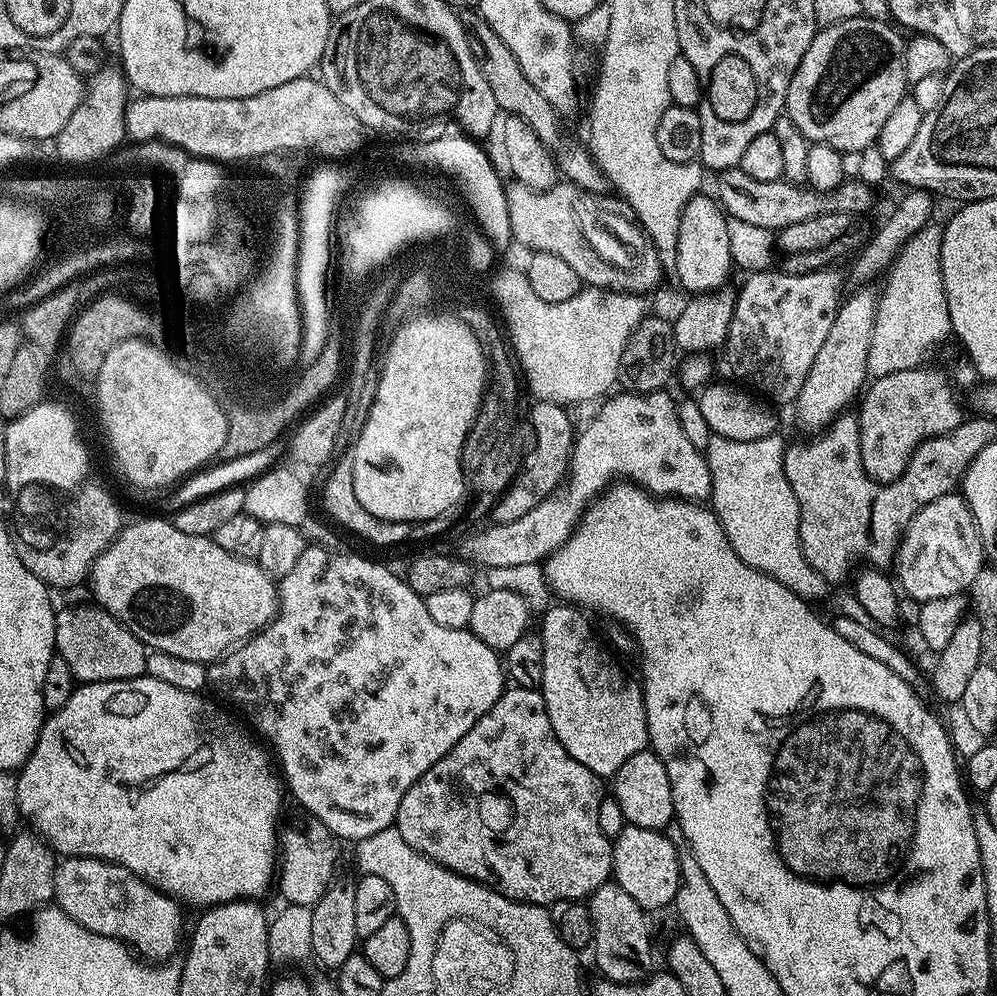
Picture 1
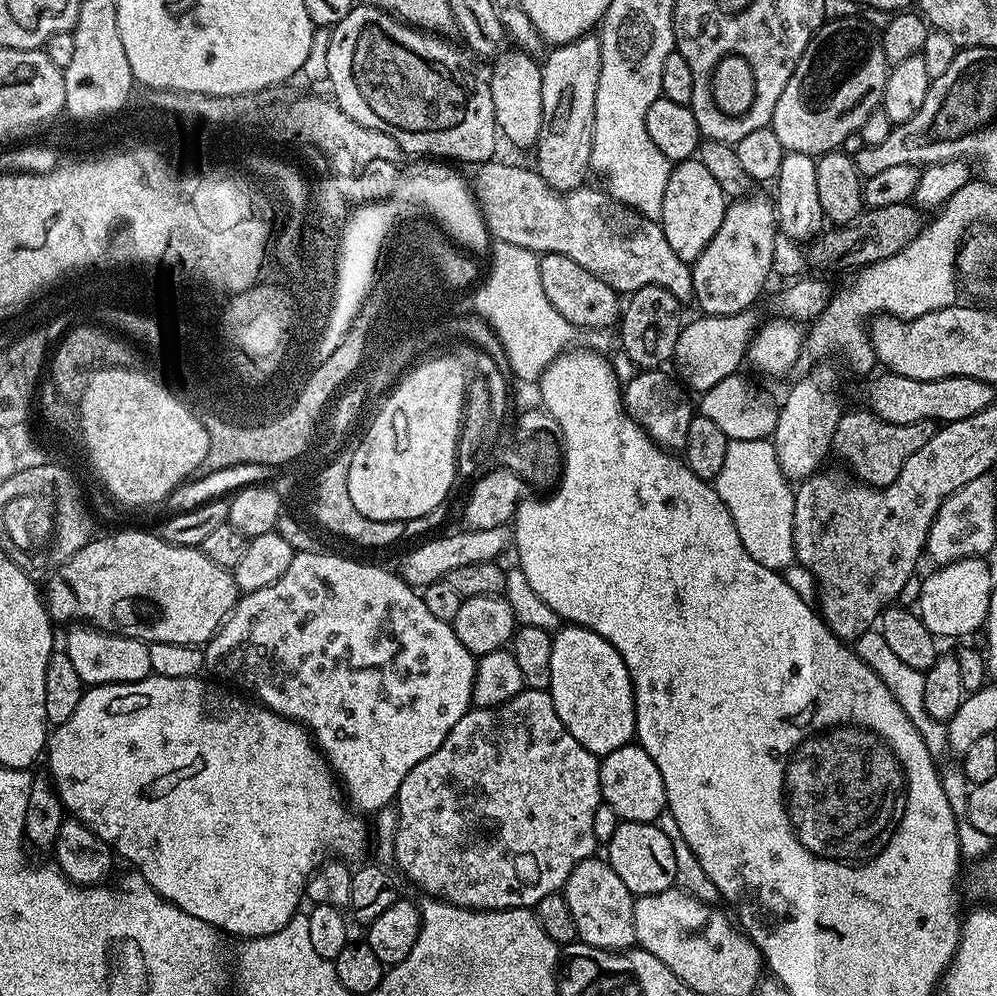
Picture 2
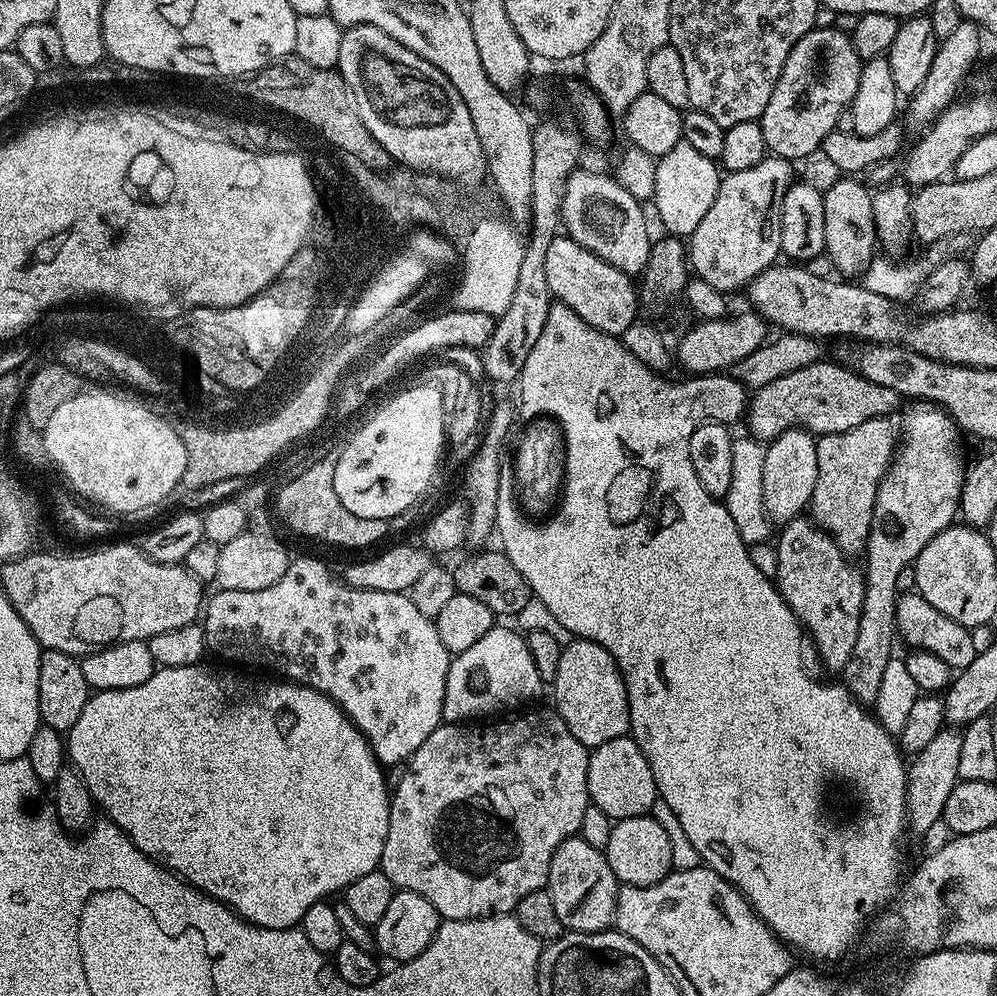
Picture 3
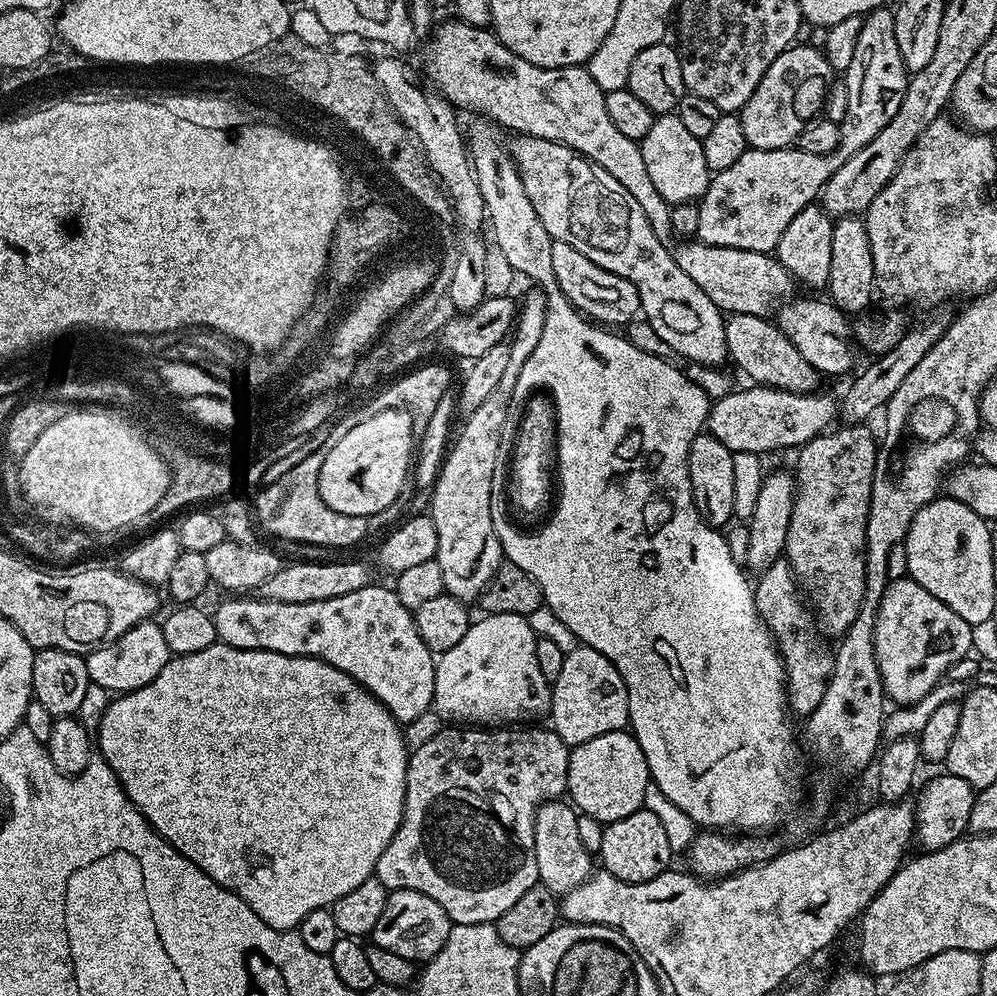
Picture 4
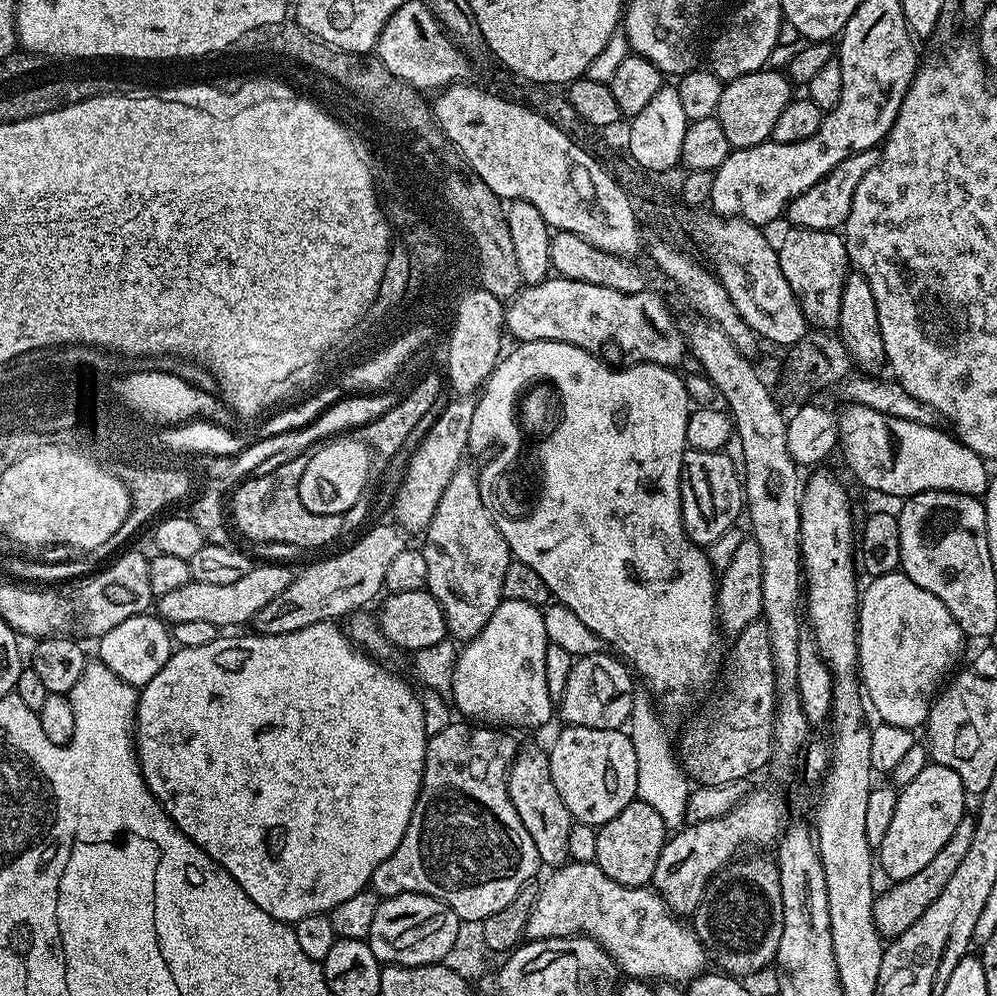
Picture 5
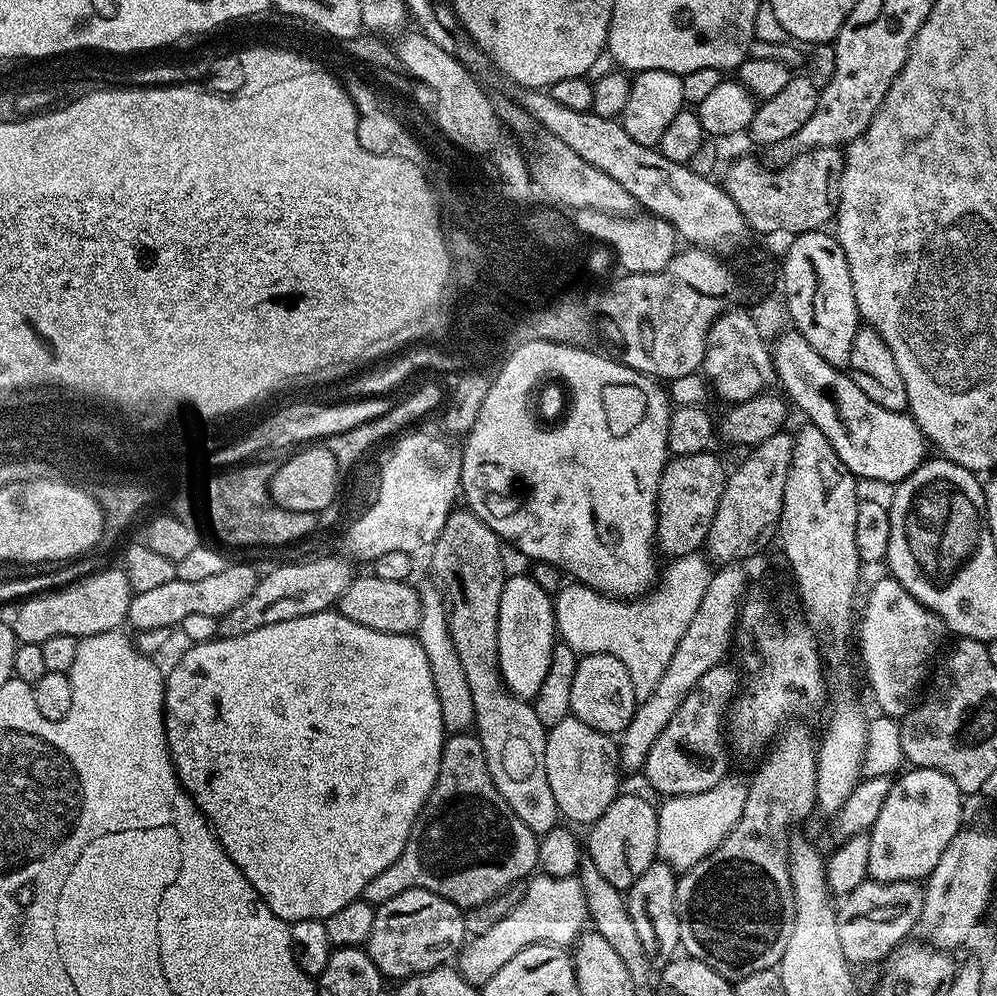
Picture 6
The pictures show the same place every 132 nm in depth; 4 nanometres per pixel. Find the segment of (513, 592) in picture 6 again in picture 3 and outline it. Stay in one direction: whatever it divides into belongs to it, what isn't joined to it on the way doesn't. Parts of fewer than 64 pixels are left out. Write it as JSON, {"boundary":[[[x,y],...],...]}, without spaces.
{"boundary":[[[493,626],[489,632],[482,634],[482,638],[478,638],[478,642],[474,642],[474,646],[470,646],[470,650],[462,650],[451,657],[444,695],[444,720],[447,723],[476,722],[481,718],[496,718],[523,709],[531,705],[528,704],[531,700],[538,699],[540,691],[546,688],[546,681],[538,674],[538,670],[534,670],[534,658],[530,658],[527,639],[519,631],[511,630]]]}

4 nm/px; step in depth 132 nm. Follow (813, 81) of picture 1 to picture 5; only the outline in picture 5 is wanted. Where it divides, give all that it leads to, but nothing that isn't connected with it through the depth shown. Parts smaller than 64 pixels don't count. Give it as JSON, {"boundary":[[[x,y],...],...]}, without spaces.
{"boundary":[[[768,66],[761,68],[759,72],[742,74],[742,78],[727,81],[722,90],[722,98],[718,102],[715,118],[722,122],[733,149],[769,143],[774,122],[778,122],[782,110],[786,110],[786,106],[794,99],[792,91],[794,85],[787,75]]]}

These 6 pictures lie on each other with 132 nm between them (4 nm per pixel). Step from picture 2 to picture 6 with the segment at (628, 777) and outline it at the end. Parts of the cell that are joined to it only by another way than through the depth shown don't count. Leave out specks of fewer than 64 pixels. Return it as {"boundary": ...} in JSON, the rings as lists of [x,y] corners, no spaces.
{"boundary":[[[571,714],[562,722],[558,722],[558,726],[547,729],[547,734],[546,779],[550,781],[550,790],[554,794],[554,802],[558,806],[560,815],[565,821],[573,820],[573,822],[568,821],[573,825],[590,826],[598,818],[602,818],[606,806],[610,806],[610,802],[614,802],[621,791],[622,773],[620,770],[620,749],[617,741],[609,733],[594,730],[590,726],[586,726],[586,722],[577,720]]]}

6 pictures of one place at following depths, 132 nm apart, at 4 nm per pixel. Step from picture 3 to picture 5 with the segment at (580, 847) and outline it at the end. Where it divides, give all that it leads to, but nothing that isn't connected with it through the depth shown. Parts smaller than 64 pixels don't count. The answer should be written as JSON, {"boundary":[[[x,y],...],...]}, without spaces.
{"boundary":[[[521,747],[512,761],[512,767],[508,769],[507,782],[510,802],[514,802],[514,810],[518,810],[522,826],[526,826],[526,834],[530,834],[534,841],[534,850],[538,850],[541,865],[549,864],[549,869],[555,870],[561,864],[569,863],[569,838],[574,821],[570,810],[566,810],[566,802],[558,798],[554,778],[550,778],[548,752],[540,748]]]}

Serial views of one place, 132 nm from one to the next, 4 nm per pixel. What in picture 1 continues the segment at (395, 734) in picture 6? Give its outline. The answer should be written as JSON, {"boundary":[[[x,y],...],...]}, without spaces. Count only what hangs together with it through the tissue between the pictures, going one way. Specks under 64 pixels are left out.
{"boundary":[[[147,674],[133,680],[81,683],[70,694],[70,702],[51,713],[41,726],[38,742],[30,758],[15,777],[15,807],[20,807],[21,814],[33,824],[31,827],[39,833],[44,843],[61,857],[89,856],[95,860],[106,860],[109,864],[121,864],[177,901],[193,900],[196,904],[204,904],[200,906],[211,906],[241,898],[259,897],[258,894],[267,886],[268,879],[271,876],[273,879],[278,864],[276,819],[280,816],[282,780],[274,771],[269,753],[263,747],[260,749],[218,705],[211,704],[206,697],[207,695],[198,692],[178,690],[178,686],[158,682],[158,678],[150,678]]]}

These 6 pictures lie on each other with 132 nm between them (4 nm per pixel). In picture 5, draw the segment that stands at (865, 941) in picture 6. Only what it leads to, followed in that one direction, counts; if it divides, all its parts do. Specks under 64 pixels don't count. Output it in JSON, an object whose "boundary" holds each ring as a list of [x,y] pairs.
{"boundary":[[[965,814],[962,822],[958,822],[958,830],[954,830],[954,834],[950,834],[950,842],[946,842],[946,846],[942,846],[942,850],[938,850],[938,854],[934,854],[934,858],[925,868],[918,870],[918,874],[914,874],[914,878],[895,881],[888,886],[892,888],[886,889],[881,896],[879,893],[873,899],[872,914],[881,937],[900,936],[926,911],[930,902],[934,902],[934,898],[938,898],[938,894],[942,894],[942,890],[946,886],[946,882],[950,882],[954,870],[958,870],[962,858],[966,858],[966,850],[970,850],[970,842],[974,838],[975,829],[975,819],[971,815]]]}

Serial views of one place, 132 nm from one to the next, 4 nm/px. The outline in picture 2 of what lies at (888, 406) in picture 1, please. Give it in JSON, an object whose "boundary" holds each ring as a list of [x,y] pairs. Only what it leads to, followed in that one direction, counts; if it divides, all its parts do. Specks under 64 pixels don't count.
{"boundary":[[[867,410],[861,412],[845,411],[840,417],[832,438],[832,452],[837,456],[855,479],[871,484],[873,488],[884,488],[898,474],[910,454],[915,454],[926,446],[934,431],[931,423],[891,424]]]}

